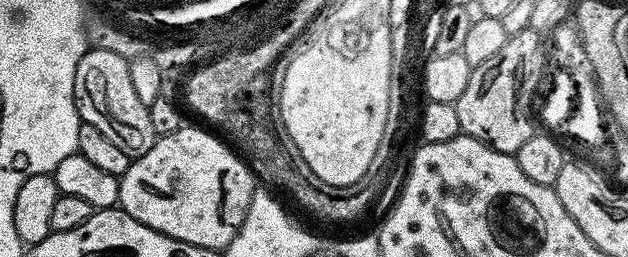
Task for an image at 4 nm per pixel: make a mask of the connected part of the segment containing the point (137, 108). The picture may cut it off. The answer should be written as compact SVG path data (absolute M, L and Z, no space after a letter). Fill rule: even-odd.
M99 48L85 50L82 60L78 60L74 76L74 96L81 122L94 124L94 128L103 132L112 143L118 144L122 152L139 156L150 152L158 135L154 132L154 124L150 124L149 107L142 104L142 100L138 100L134 93L128 64L129 59L116 55L114 51L102 51Z

